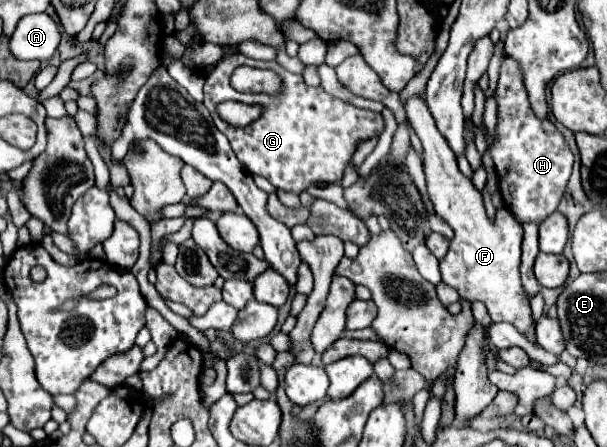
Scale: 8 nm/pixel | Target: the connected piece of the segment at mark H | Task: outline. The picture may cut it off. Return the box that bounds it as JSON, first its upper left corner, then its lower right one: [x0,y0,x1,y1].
[490,56,574,224]

